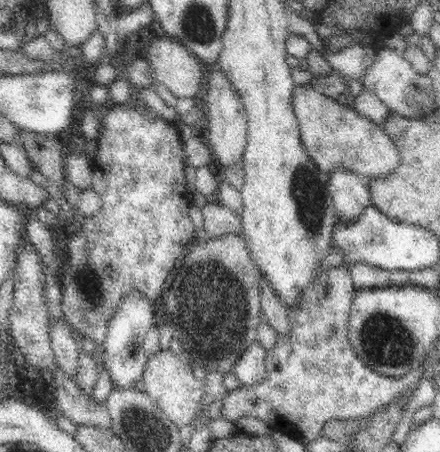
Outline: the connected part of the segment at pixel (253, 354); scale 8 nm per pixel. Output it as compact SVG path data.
M257 339L242 353L232 370L243 387L261 383L267 373L267 349Z

